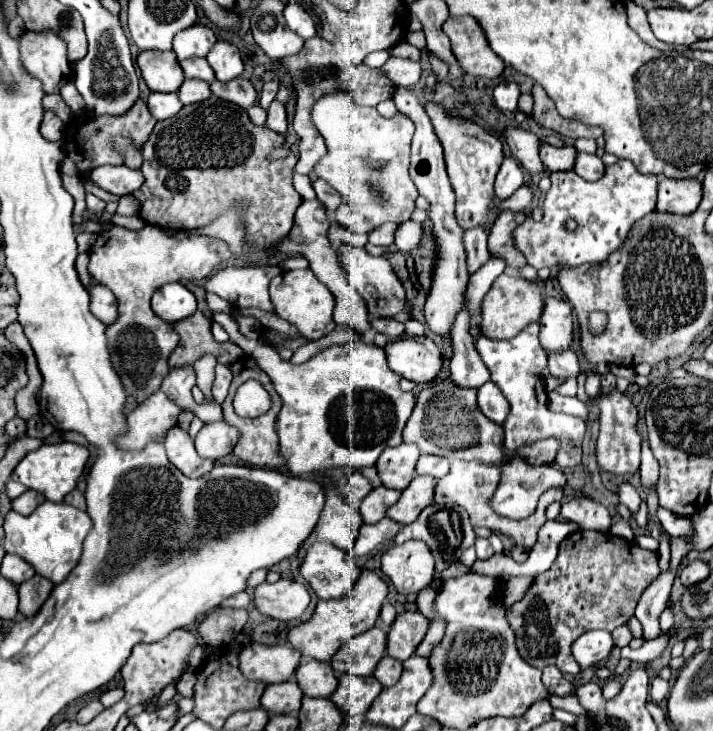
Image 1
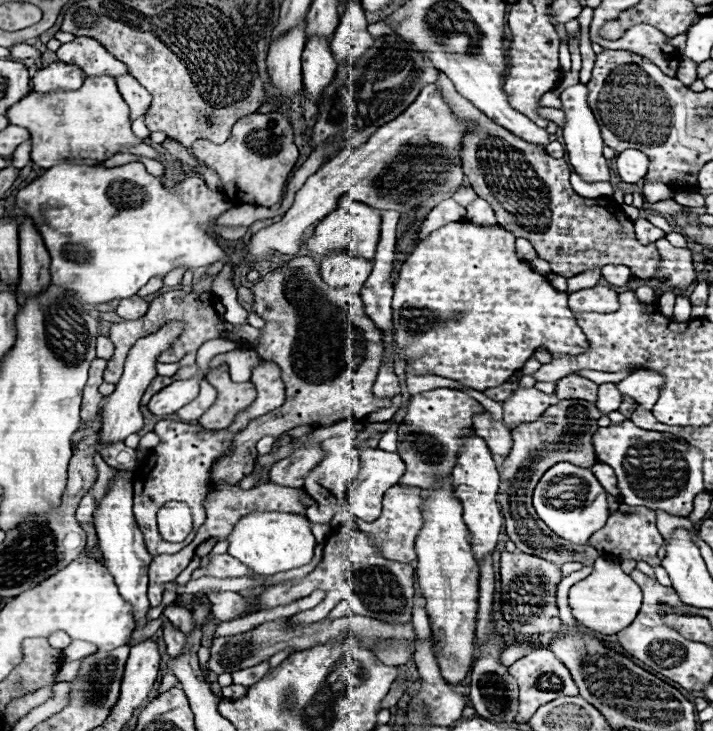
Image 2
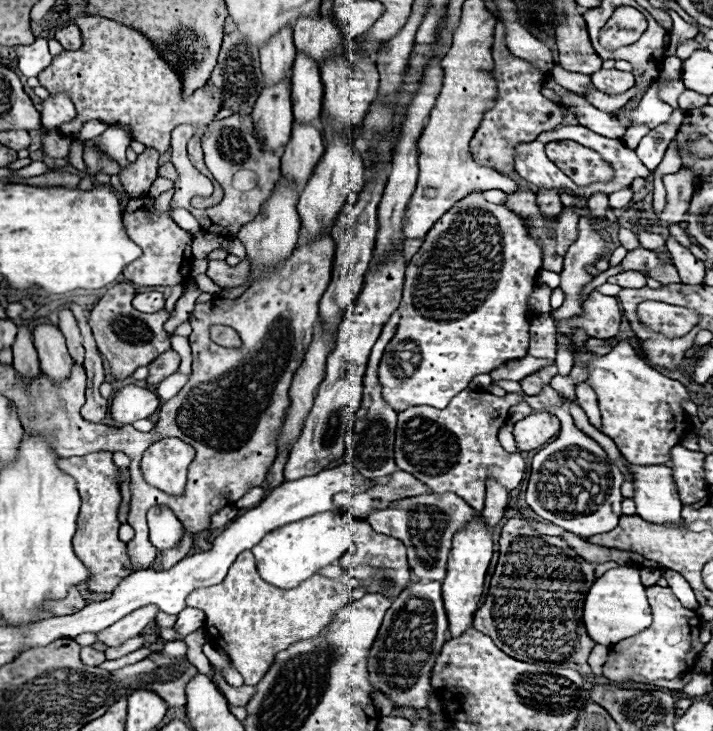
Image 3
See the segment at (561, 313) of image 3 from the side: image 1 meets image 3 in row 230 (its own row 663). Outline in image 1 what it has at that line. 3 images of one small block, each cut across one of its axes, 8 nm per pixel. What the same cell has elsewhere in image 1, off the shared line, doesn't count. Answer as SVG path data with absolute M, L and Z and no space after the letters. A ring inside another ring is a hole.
M590 630L572 644L572 654L582 670L602 662L612 650L612 636L606 630Z

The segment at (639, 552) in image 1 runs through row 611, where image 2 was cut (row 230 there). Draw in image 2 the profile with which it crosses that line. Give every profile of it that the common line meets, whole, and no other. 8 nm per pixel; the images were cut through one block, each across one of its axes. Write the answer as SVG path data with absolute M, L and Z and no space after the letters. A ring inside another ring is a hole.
M440 74L438 78L438 88L442 90L444 100L452 106L452 110L466 120L474 120L478 126L464 136L464 148L462 148L462 168L464 174L468 176L472 188L480 198L484 198L496 212L498 224L510 232L514 232L516 238L526 238L532 242L536 248L538 256L550 262L550 268L554 274L560 274L564 278L582 274L586 270L602 268L604 264L624 264L632 270L636 278L654 278L660 266L660 254L656 244L640 244L634 234L634 224L632 220L624 214L618 202L614 202L608 196L590 200L578 196L572 186L570 186L570 164L566 160L558 160L546 154L544 146L538 144L528 144L526 140L520 140L520 136L514 136L506 128L500 128L496 122L486 118L472 102L468 102L464 96L460 96L454 90L454 84Z

